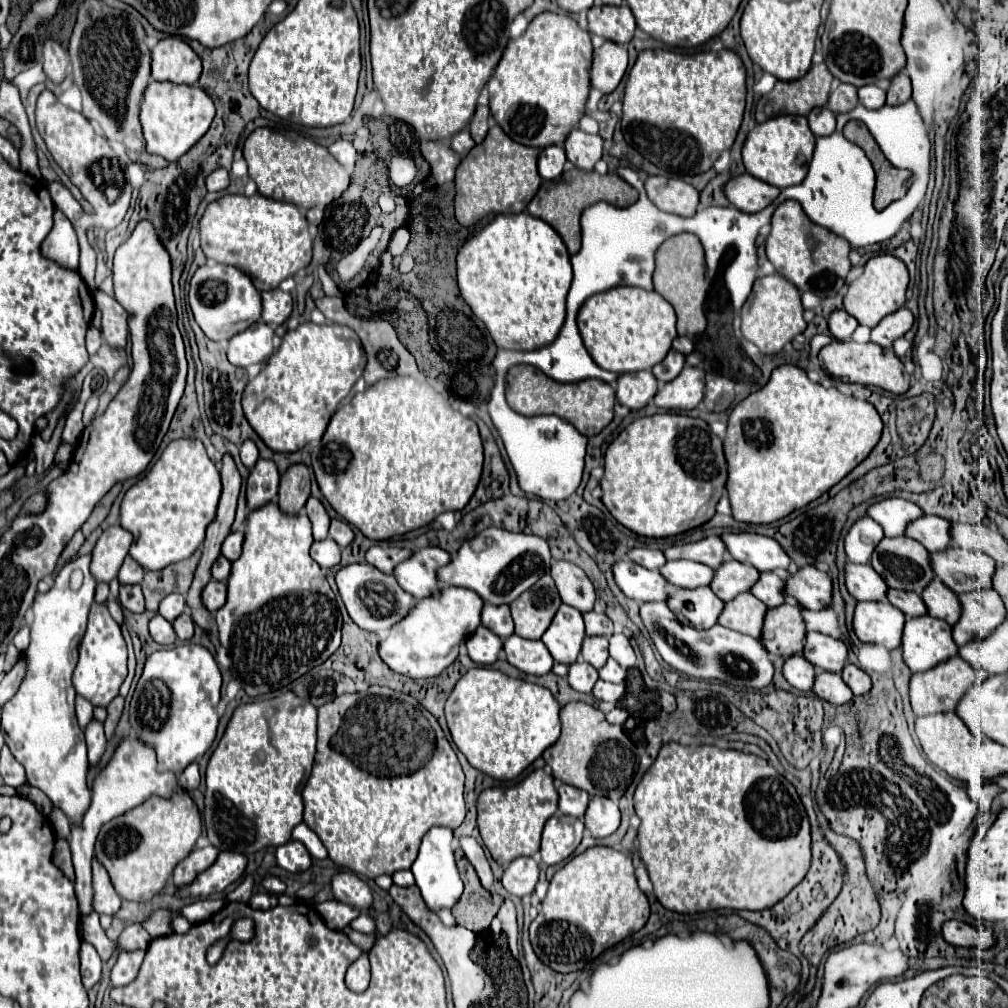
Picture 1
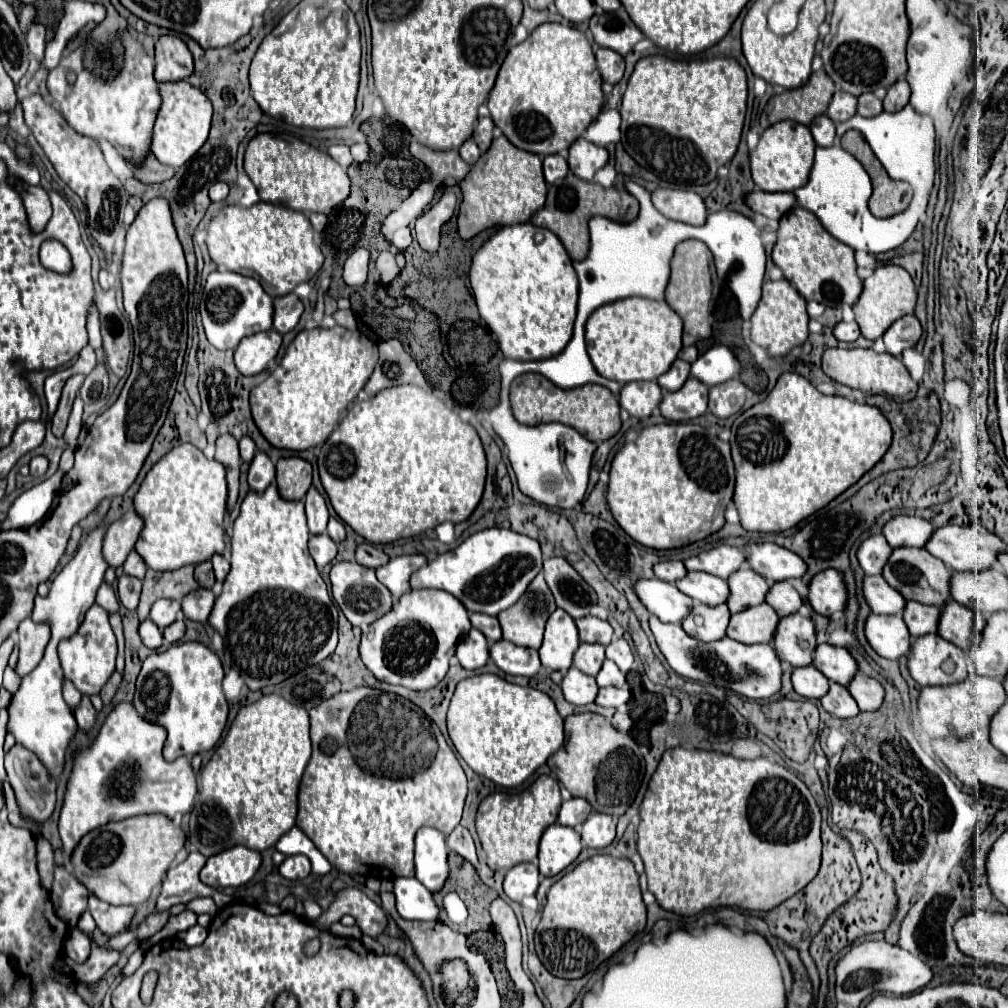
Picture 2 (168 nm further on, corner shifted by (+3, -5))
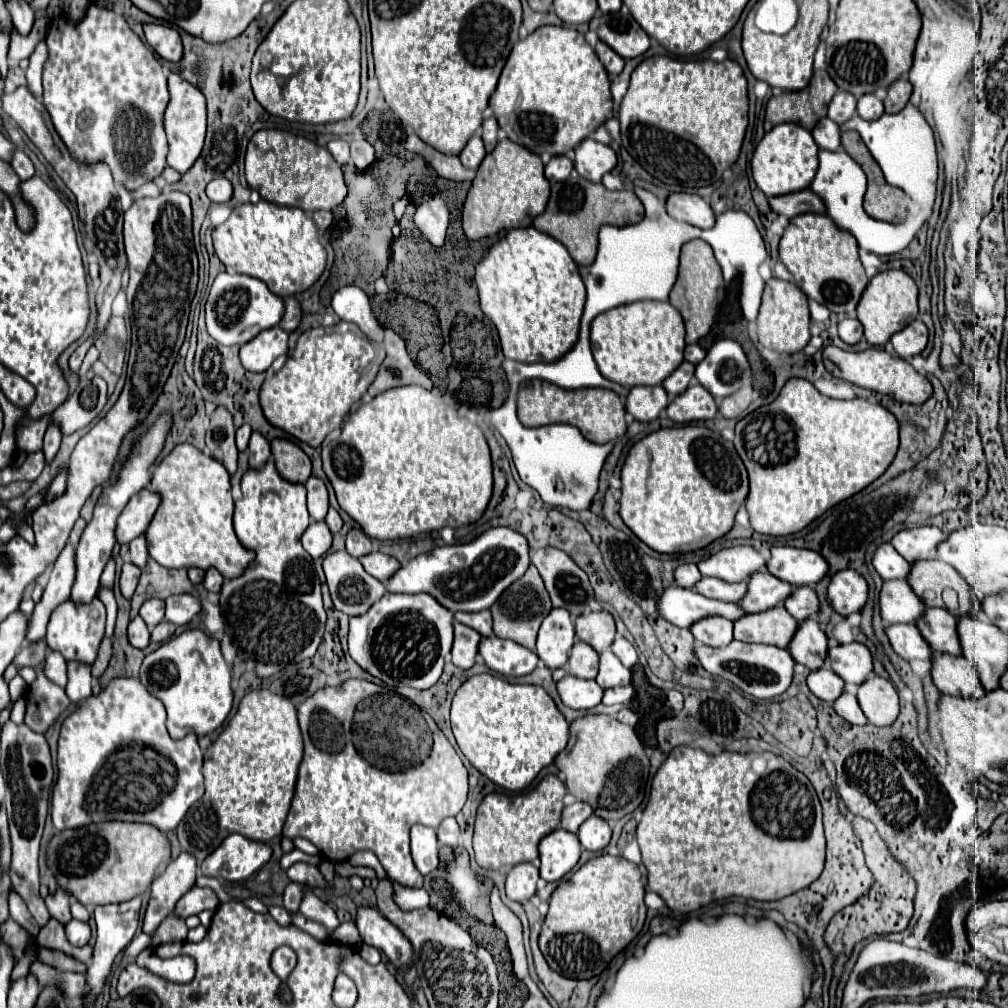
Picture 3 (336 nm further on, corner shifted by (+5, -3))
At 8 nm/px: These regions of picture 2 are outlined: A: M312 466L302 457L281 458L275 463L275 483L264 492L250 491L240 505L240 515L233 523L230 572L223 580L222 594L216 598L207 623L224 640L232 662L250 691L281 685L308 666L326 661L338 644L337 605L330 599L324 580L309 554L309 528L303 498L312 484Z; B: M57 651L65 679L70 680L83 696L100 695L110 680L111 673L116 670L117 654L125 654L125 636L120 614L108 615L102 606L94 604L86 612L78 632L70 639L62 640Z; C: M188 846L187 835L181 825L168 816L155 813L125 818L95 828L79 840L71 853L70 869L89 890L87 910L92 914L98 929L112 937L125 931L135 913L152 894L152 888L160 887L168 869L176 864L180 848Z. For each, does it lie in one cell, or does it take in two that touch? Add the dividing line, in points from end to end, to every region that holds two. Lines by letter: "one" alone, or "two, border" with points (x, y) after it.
A: two, border (275, 482), (277, 492), (281, 497), (286, 500), (302, 501)
B: two, border (109, 615), (108, 620), (116, 639), (118, 653)
C: two, border (89, 893), (94, 893), (107, 903), (114, 905), (128, 904), (138, 908)

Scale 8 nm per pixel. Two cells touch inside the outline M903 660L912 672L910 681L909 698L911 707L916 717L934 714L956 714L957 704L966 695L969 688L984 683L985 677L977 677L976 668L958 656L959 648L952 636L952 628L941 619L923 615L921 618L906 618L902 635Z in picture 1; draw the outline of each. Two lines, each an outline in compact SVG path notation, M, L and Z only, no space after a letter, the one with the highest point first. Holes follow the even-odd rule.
M923 615L921 618L906 618L902 635L903 660L912 674L933 670L933 667L948 662L951 658L958 656L959 648L952 636L952 628L941 619Z
M961 656L951 658L933 670L912 674L909 698L916 717L934 714L956 714L957 704L966 695L969 688L984 683L985 677L977 677L976 668L967 663Z

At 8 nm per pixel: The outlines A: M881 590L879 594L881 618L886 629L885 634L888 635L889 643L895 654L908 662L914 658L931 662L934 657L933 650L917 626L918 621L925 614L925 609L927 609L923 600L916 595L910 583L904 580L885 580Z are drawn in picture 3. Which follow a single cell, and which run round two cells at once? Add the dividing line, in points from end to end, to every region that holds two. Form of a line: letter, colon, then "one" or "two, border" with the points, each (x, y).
A: two, border (916, 624), (896, 623), (885, 627)

